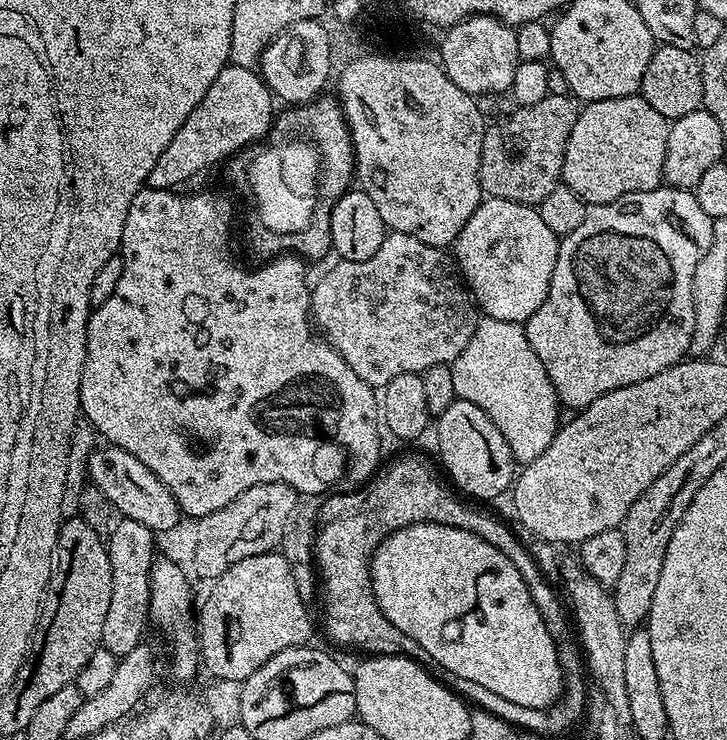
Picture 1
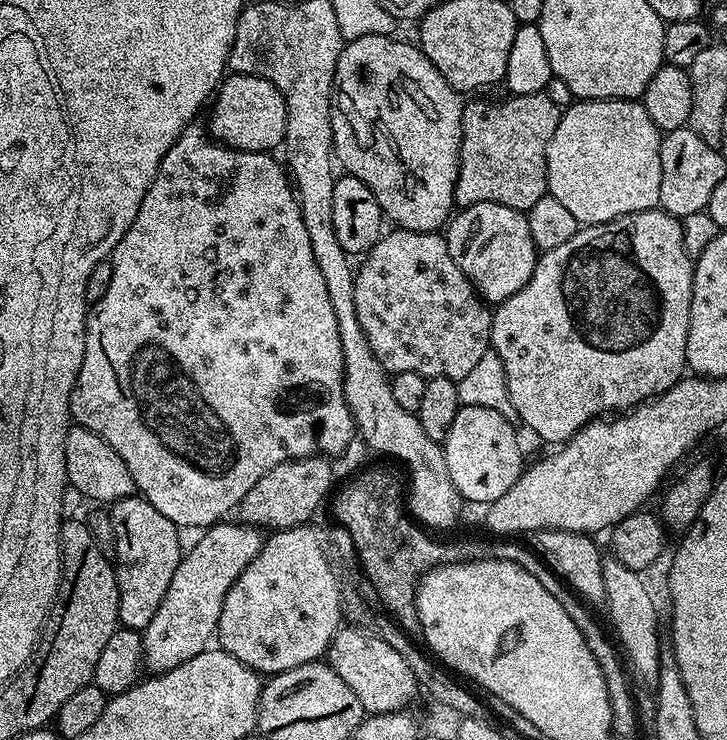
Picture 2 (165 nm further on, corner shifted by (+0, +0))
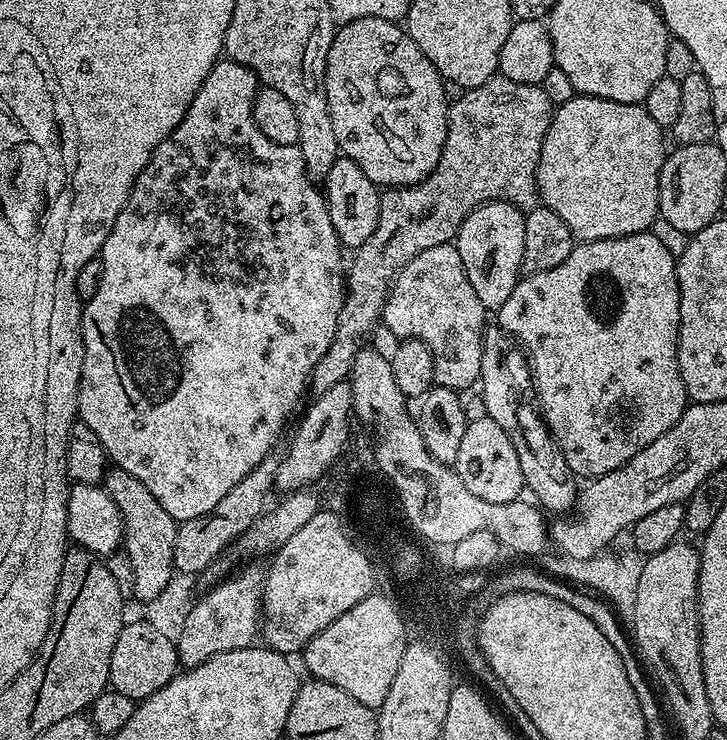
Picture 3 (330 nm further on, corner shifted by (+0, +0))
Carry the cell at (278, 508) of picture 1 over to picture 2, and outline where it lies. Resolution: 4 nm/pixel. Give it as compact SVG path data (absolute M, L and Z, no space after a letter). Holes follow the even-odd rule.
M319 455L308 456L304 460L287 460L285 464L274 466L274 470L270 470L262 478L258 478L254 486L250 486L250 494L246 494L246 498L241 502L238 512L239 515L244 515L241 516L243 523L261 530L307 525L308 519L319 510L320 503L324 499L327 501L333 491L332 468L328 464L331 463Z

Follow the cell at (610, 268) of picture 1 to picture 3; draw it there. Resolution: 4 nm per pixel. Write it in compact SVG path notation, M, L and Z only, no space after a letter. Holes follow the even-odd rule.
M651 230L630 234L629 236L615 236L605 240L585 240L577 243L572 249L570 258L566 262L554 266L554 270L542 270L525 275L517 280L510 298L502 302L498 310L499 327L509 332L523 347L528 363L532 366L532 382L538 404L543 409L542 415L548 425L556 444L564 452L570 470L578 478L595 478L602 474L610 474L610 470L618 470L638 450L646 450L654 438L662 438L678 418L682 418L685 408L690 401L688 391L682 382L682 374L678 366L678 334L680 333L680 291L676 277L676 257L658 242L658 238Z

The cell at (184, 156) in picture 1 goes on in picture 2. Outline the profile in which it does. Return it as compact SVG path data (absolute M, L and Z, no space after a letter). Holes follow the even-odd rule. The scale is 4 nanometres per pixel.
M247 74L225 75L214 93L211 108L212 121L206 124L206 128L213 141L240 152L271 153L283 145L288 121L286 102L279 90L266 78Z

